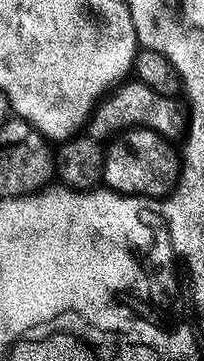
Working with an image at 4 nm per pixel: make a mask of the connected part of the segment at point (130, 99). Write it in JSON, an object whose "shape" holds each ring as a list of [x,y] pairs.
{"shape":[[[128,79],[116,85],[95,106],[87,119],[86,136],[100,143],[106,142],[112,135],[119,135],[124,131],[150,131],[163,139],[172,139],[171,137],[175,136],[178,138],[185,129],[185,111],[181,105],[179,107],[177,102],[175,97],[166,97],[145,87],[145,83],[141,83],[138,79]]]}

